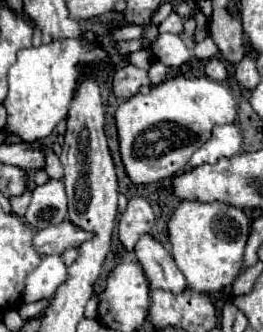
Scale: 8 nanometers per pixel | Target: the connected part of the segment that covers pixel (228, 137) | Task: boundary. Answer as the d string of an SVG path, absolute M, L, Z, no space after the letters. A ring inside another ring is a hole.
M223 124L215 126L213 136L191 156L189 164L201 166L201 164L215 164L221 158L231 158L241 152L241 132L237 124Z

